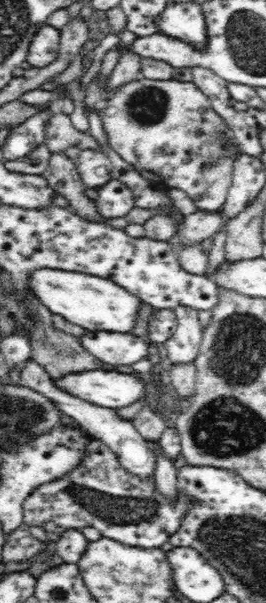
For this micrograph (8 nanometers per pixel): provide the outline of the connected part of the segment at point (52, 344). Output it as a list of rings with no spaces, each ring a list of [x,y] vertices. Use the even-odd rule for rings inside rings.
[[[27,295],[24,298],[24,306],[26,306],[30,318],[34,320],[34,325],[28,334],[32,348],[30,358],[45,368],[51,379],[59,380],[71,372],[86,372],[97,370],[97,368],[113,370],[113,366],[103,364],[101,360],[95,360],[89,351],[81,346],[79,338],[75,338],[73,335],[69,336],[69,334],[57,329],[51,321],[52,312],[39,299],[35,299],[33,295]]]

